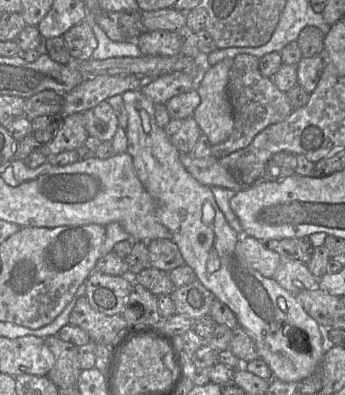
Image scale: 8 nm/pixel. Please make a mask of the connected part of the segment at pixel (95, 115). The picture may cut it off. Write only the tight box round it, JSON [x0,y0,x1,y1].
[84,101,119,142]

